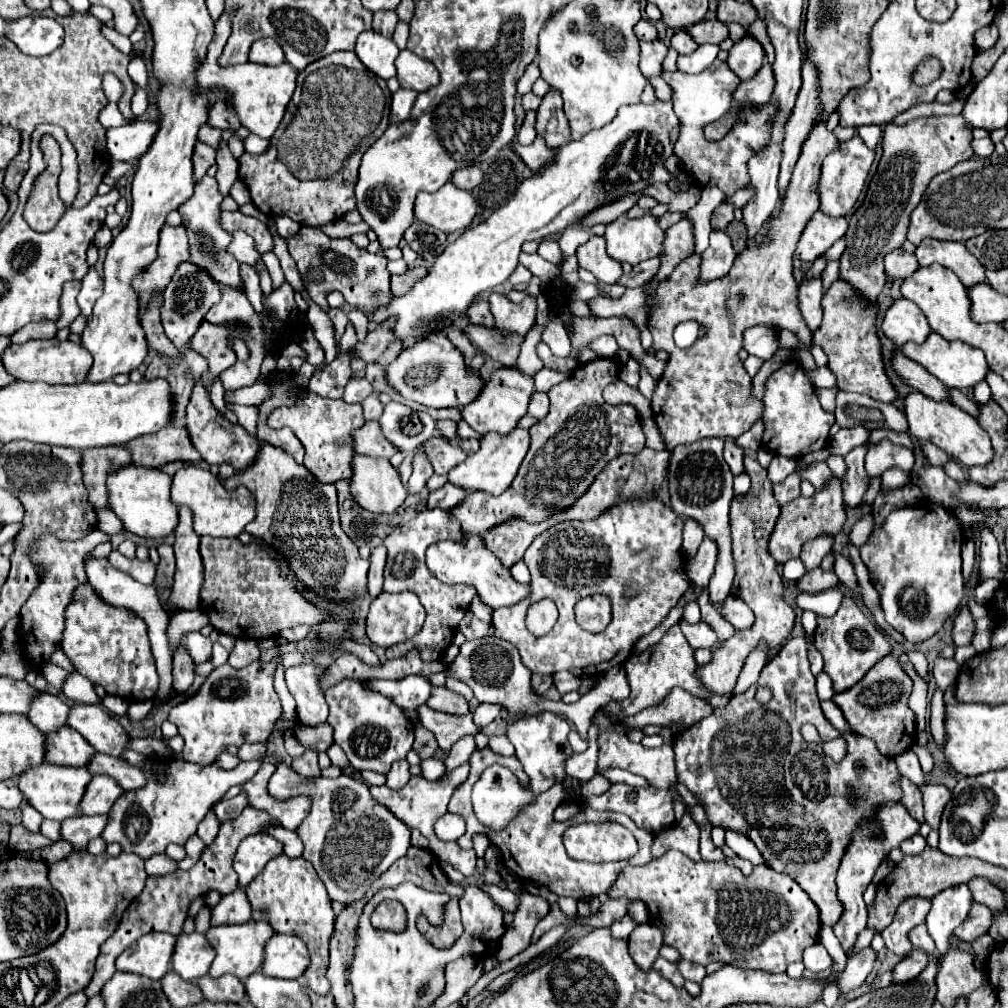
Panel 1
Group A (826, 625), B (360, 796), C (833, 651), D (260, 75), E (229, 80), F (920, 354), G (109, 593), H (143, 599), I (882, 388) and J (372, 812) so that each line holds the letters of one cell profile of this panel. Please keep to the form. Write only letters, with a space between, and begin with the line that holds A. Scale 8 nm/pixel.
A C
B J
D E
F
G H
I

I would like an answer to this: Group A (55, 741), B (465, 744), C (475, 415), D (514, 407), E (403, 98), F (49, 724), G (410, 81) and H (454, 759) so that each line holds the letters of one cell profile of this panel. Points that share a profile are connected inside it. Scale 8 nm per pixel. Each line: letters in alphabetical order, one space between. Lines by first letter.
A
B H
C D
E
F
G

